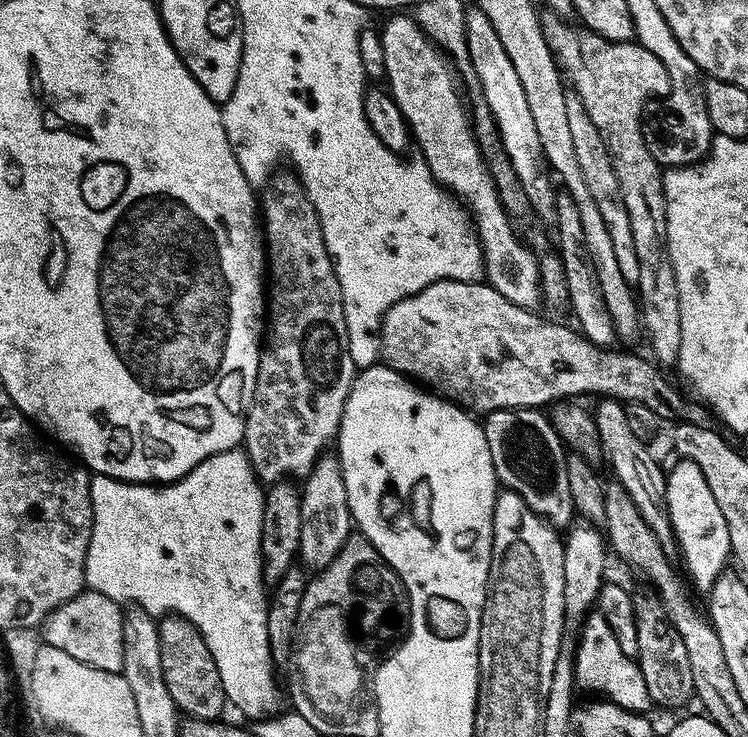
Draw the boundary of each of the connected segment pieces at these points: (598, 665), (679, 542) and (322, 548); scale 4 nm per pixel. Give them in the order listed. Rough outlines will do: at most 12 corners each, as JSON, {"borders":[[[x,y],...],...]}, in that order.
{"borders":[[[600,610],[574,644],[575,687],[631,712],[653,707],[646,678]],[[702,470],[666,472],[675,547],[701,594],[732,556],[730,530]],[[340,457],[302,480],[298,560],[334,562],[354,528]]]}

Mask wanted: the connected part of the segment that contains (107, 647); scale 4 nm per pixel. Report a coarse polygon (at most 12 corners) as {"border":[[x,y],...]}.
{"border":[[85,590],[43,622],[44,644],[123,673],[125,609]]}

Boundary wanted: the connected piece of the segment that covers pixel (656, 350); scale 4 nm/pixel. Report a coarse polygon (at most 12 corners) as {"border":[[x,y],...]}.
{"border":[[555,14],[545,40],[606,144],[657,365],[682,346],[661,165],[644,107],[670,74]]}

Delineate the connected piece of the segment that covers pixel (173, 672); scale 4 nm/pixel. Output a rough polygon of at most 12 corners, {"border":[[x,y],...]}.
{"border":[[184,616],[159,621],[162,678],[177,709],[221,719],[222,678]]}

